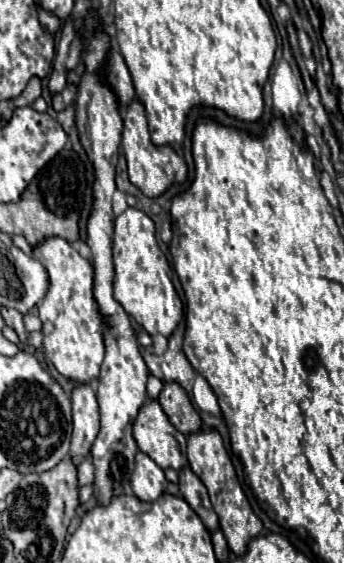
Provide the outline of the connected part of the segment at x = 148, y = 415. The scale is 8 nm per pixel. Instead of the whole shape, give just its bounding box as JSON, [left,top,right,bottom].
[133,402,189,472]

